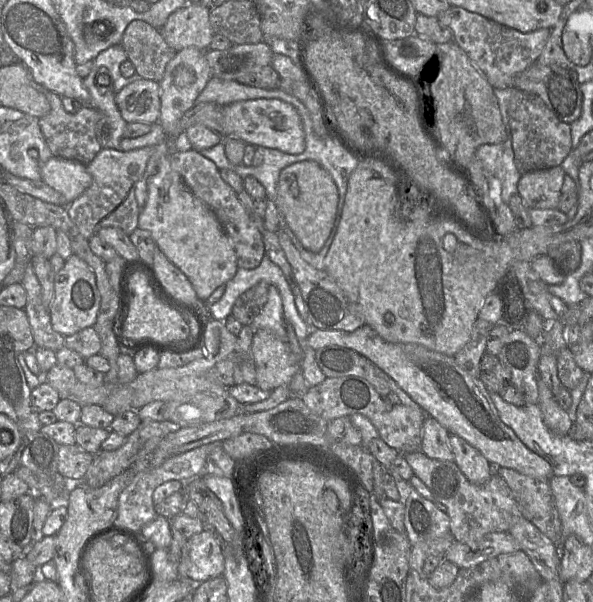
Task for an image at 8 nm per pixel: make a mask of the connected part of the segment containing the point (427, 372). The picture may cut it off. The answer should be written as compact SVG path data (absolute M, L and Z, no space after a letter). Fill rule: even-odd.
M363 325L352 332L316 330L307 337L307 343L315 350L328 345L338 345L366 357L389 375L428 416L435 418L450 434L461 437L476 448L492 465L513 469L536 479L550 480L554 476L551 465L528 449L515 432L503 423L489 396L489 392L479 377L470 376L456 363L454 357L431 351L414 343L389 343L368 325Z

